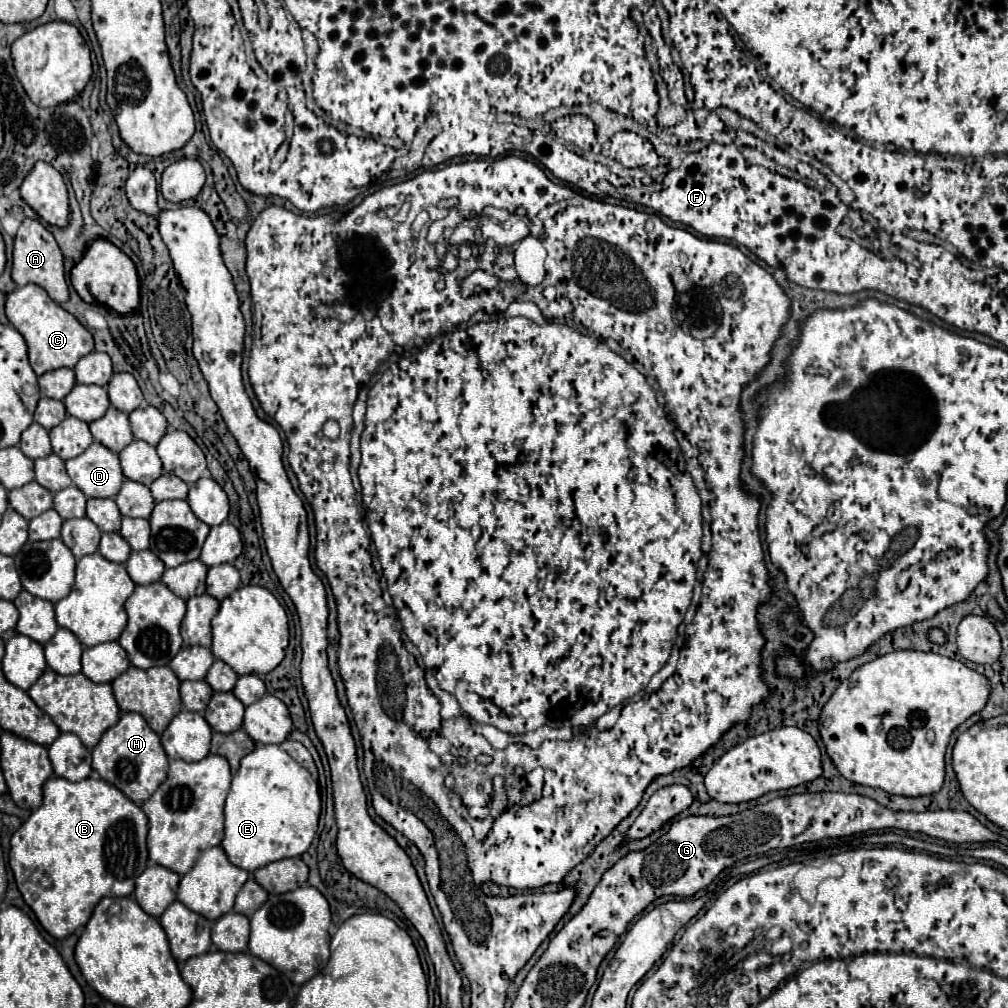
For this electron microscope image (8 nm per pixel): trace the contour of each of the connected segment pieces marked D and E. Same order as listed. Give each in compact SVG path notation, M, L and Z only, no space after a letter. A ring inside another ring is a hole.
M91 443L89 449L73 459L67 461L67 473L71 477L71 481L87 495L87 497L115 497L125 481L121 465L119 465L119 455L113 453L111 449L107 449L101 443Z
M289 739L279 745L257 745L255 751L241 759L241 767L233 777L225 803L225 839L221 847L225 849L233 865L249 873L265 867L267 863L303 855L315 839L321 813L319 785L315 775L311 775L311 771L305 765L297 763L293 757L311 757L311 754L300 742Z

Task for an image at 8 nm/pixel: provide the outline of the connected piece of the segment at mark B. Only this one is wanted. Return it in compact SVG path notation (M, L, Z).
M51 777L43 785L43 805L13 833L9 865L25 903L33 909L43 929L61 939L83 927L95 905L103 897L127 897L135 889L135 879L147 867L147 831L149 819L139 805L127 799L115 785L103 779L87 777L79 783L63 777Z

